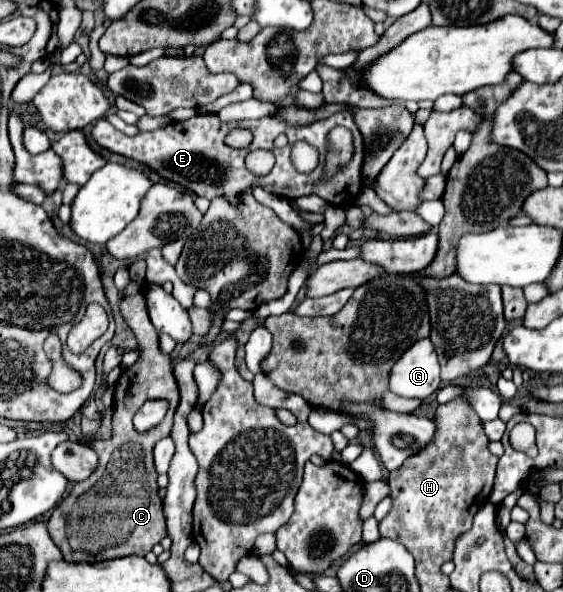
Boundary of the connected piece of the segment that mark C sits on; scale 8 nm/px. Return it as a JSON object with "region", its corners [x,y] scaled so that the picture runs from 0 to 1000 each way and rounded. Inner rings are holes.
{"region":[[[258,497],[222,500],[215,510],[215,530],[236,554],[250,605],[226,625],[218,625],[204,652],[204,699],[201,699],[201,736],[194,743],[165,743],[162,757],[176,767],[176,787],[162,807],[137,814],[130,831],[94,861],[83,892],[98,919],[105,922],[115,949],[183,949],[218,943],[229,936],[258,939],[286,909],[297,905],[290,848],[279,838],[279,797],[272,791],[272,753],[279,743],[300,736],[307,720],[307,699],[318,682],[318,655],[307,635],[307,605],[282,591],[282,561],[272,554],[261,520]],[[293,672],[300,676],[297,703],[272,726],[250,733],[236,723],[236,699],[258,676]]]}

